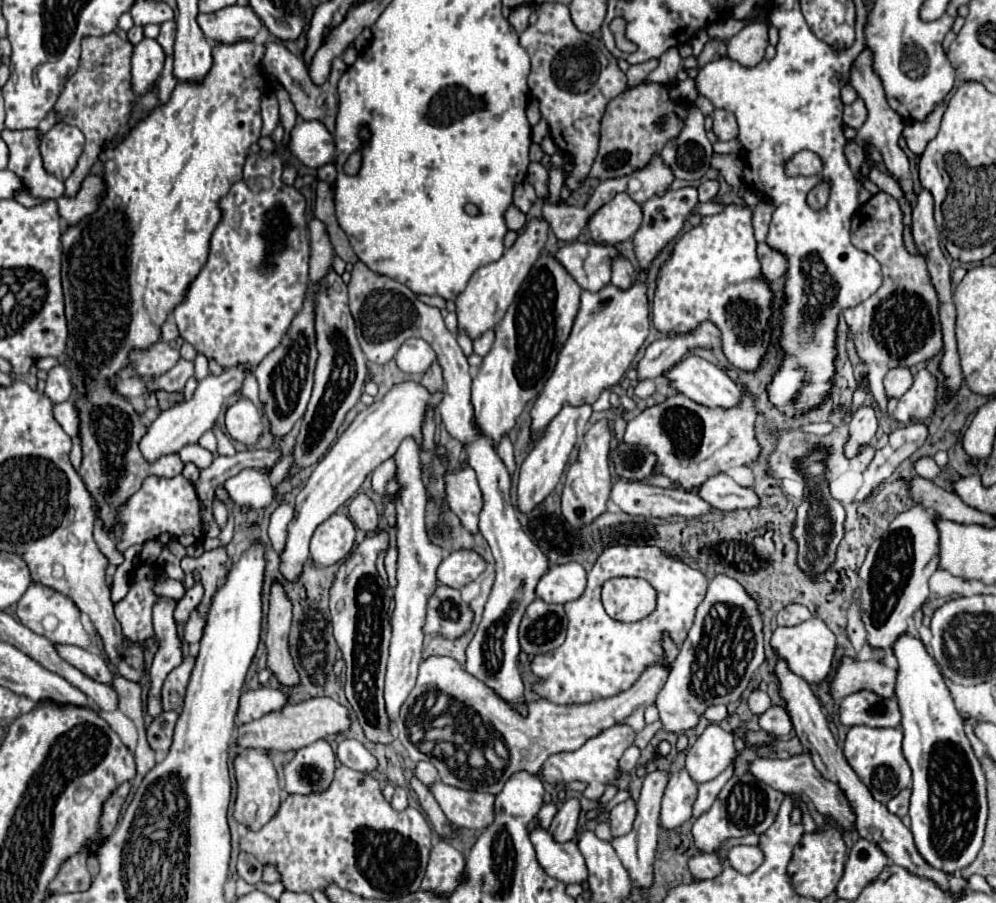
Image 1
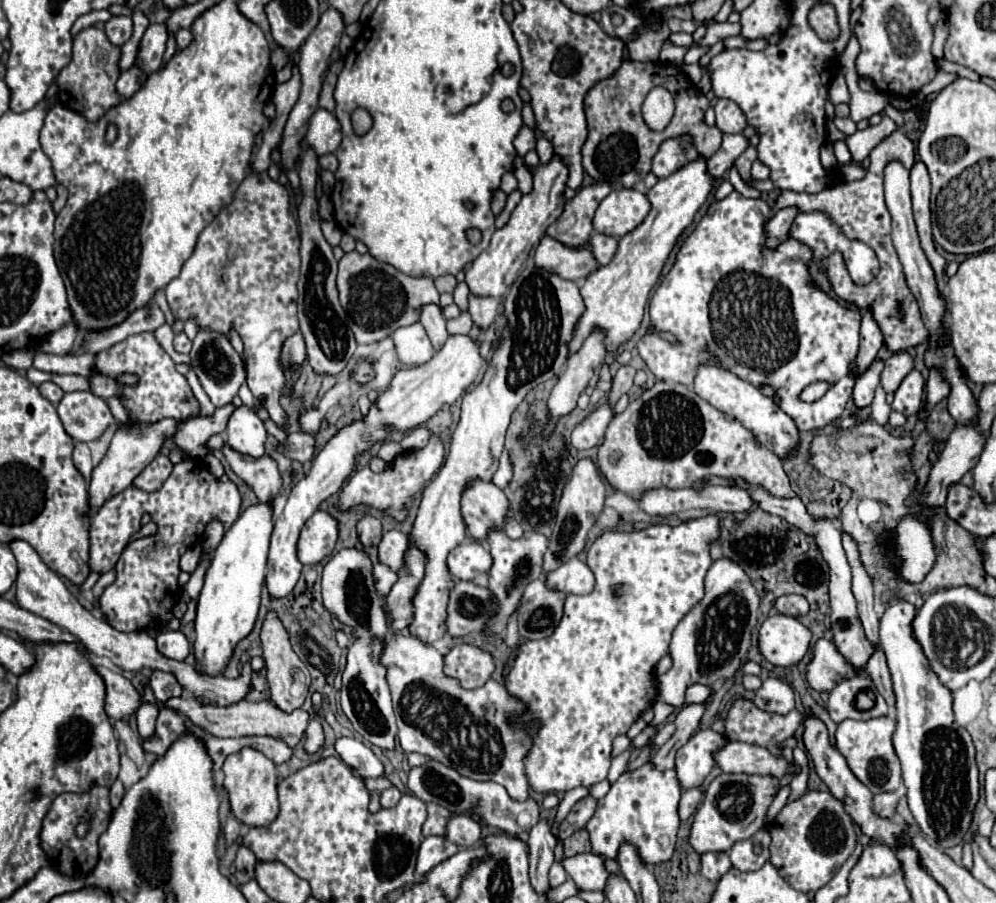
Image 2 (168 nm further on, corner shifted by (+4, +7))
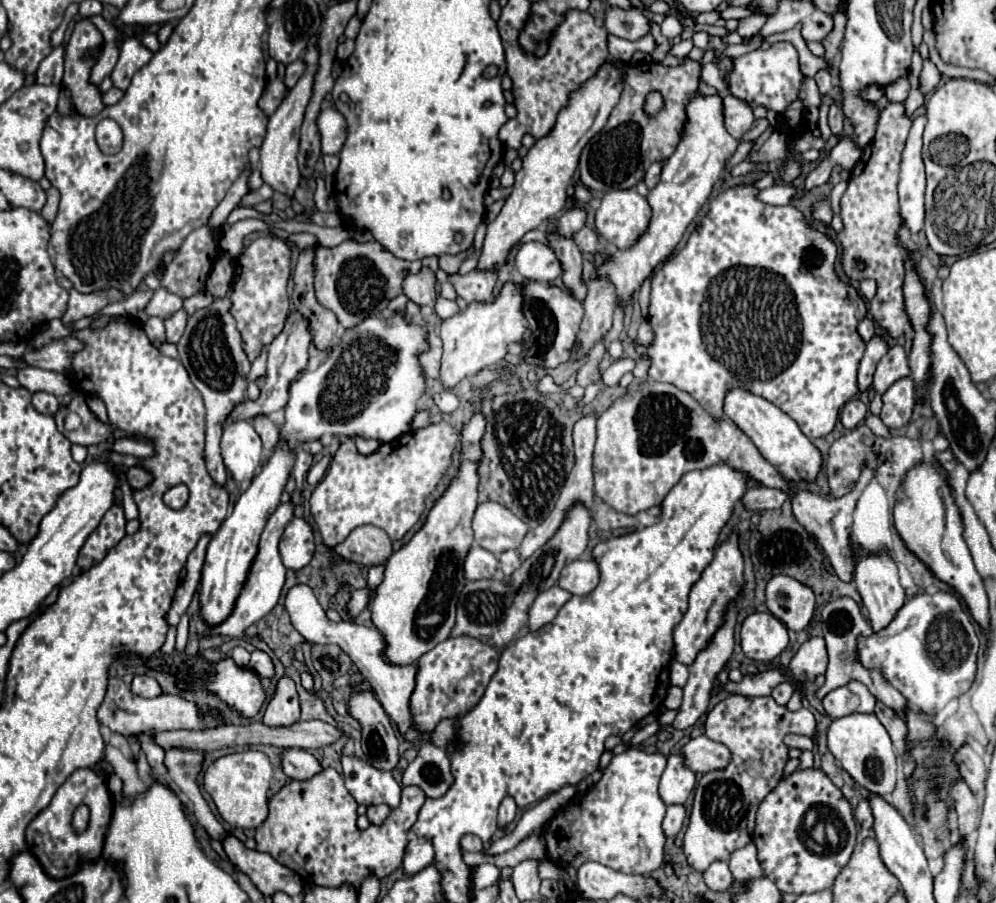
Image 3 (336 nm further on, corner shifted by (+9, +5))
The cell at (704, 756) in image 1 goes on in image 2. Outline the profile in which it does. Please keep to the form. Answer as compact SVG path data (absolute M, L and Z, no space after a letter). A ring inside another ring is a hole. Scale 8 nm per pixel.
M709 727L709 729L697 731L677 751L675 771L683 789L701 785L705 781L705 777L715 767L713 751L717 751L717 747L725 747L725 743L729 743L729 739L725 739L723 733L717 733Z

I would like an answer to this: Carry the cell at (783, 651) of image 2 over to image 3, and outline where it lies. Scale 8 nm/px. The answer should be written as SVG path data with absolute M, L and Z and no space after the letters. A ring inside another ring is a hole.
M752 613L742 623L740 643L746 657L772 661L788 647L788 631L772 613Z

